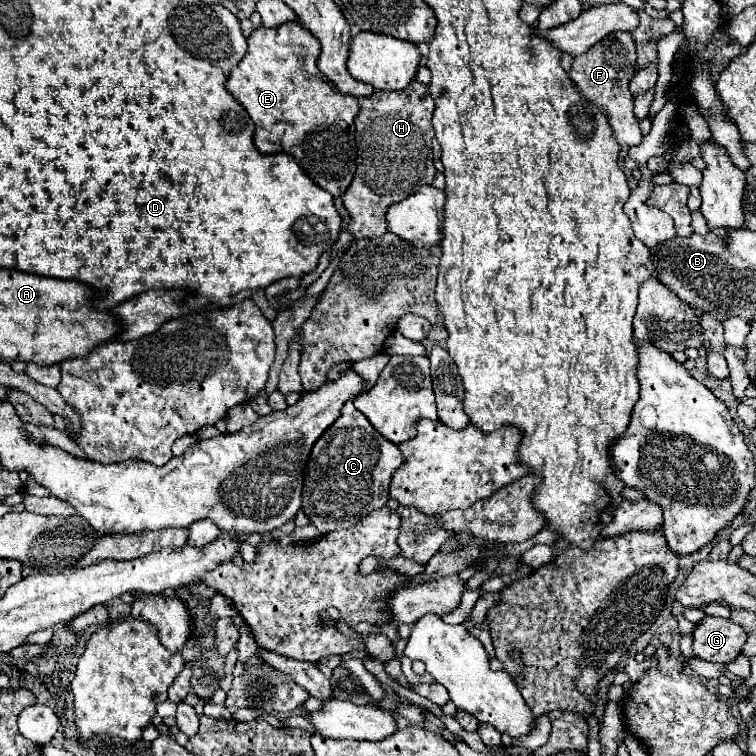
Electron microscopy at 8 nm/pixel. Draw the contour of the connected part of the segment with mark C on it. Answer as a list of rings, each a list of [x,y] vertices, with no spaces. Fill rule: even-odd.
[[[346,402],[342,416],[318,438],[310,452],[304,470],[302,510],[308,516],[330,514],[330,532],[352,528],[364,516],[386,506],[390,498],[390,478],[402,462],[400,448],[384,440],[362,412],[358,412],[352,402]]]

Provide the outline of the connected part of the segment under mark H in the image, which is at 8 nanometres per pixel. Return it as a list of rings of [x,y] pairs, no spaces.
[[[412,80],[406,90],[402,92],[384,92],[384,90],[374,90],[370,98],[360,98],[360,112],[356,116],[356,146],[358,146],[358,168],[354,174],[354,182],[350,188],[344,192],[342,200],[346,210],[352,216],[352,222],[346,226],[348,232],[354,234],[354,238],[376,238],[382,236],[388,230],[386,222],[386,210],[388,206],[408,198],[414,194],[420,186],[432,184],[436,168],[434,168],[434,154],[432,154],[432,138],[434,138],[434,128],[432,128],[432,110],[434,110],[434,100],[428,92],[428,86]]]

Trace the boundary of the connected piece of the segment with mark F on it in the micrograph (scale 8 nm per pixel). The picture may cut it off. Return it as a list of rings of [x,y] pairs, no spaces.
[[[618,30],[618,32],[612,32],[612,34],[604,36],[600,42],[596,42],[584,56],[578,56],[572,62],[572,70],[570,70],[570,78],[576,84],[576,88],[588,100],[592,100],[592,104],[596,104],[604,112],[604,116],[608,118],[612,134],[614,134],[614,138],[616,138],[616,142],[620,146],[636,146],[636,144],[642,142],[642,130],[638,126],[638,118],[634,116],[634,96],[632,96],[630,88],[628,88],[628,82],[634,76],[634,70],[632,70],[634,62],[636,62],[636,46],[632,42],[632,36],[630,36],[630,32],[620,32]]]

